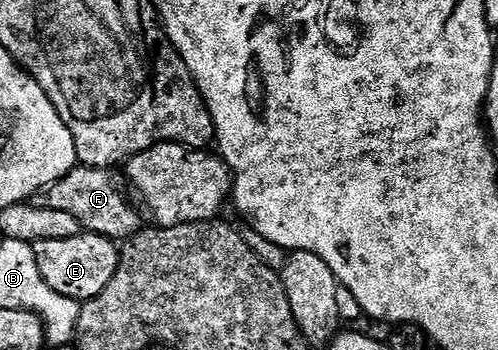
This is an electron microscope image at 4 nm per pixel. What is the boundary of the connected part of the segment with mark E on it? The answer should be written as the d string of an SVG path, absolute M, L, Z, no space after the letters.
M86 230L80 231L78 236L73 238L49 238L39 240L31 245L33 258L37 258L37 270L41 270L41 278L57 290L69 302L86 302L97 298L113 274L117 274L119 265L120 245L107 236L99 236L95 232Z

